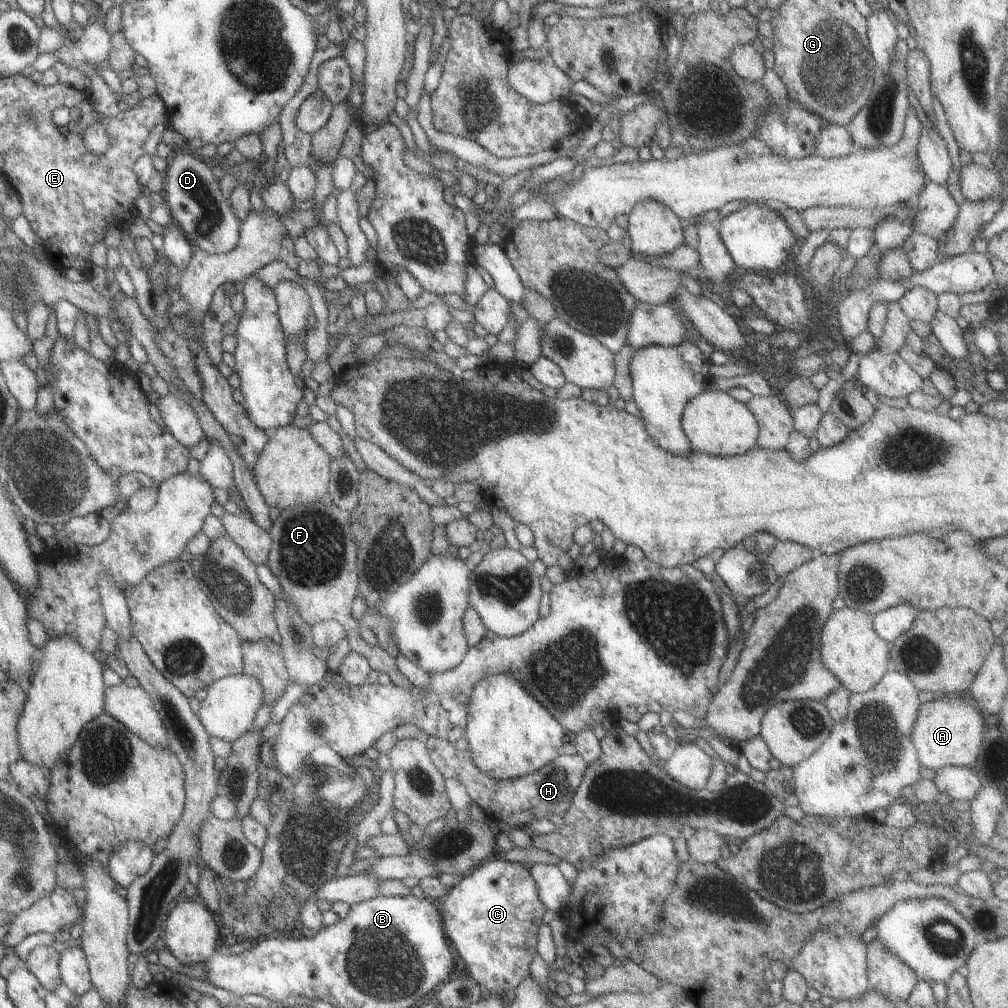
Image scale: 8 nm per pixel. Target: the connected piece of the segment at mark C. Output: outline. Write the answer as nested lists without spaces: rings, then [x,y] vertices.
[[[494,859],[483,861],[464,877],[457,878],[443,896],[439,906],[442,925],[453,952],[465,964],[465,976],[471,977],[481,988],[490,993],[503,993],[514,989],[528,976],[528,966],[536,953],[536,932],[543,922],[546,908],[539,900],[534,880],[528,866],[522,863]]]

